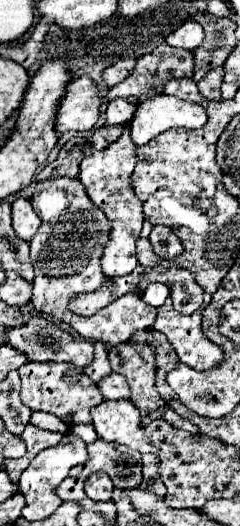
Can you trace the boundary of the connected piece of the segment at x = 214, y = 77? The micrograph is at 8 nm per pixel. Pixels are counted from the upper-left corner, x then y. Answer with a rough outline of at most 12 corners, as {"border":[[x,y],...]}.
{"border":[[222,68],[210,72],[198,82],[206,100],[220,100]]}

